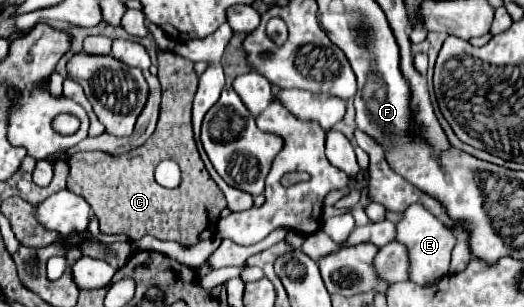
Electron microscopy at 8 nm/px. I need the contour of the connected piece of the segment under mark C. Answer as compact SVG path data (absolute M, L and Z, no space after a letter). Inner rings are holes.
M158 51L158 63L162 109L154 135L142 147L122 155L110 155L104 151L74 153L72 165L78 167L78 177L92 177L96 187L112 185L112 197L108 193L96 195L96 217L102 234L126 234L134 241L152 235L162 241L172 239L184 247L192 247L214 235L216 219L226 207L226 199L220 187L210 179L192 135L192 99L198 89L198 77L192 69L194 63L170 51ZM164 159L172 159L180 165L182 183L178 189L158 187L154 181L154 169Z

